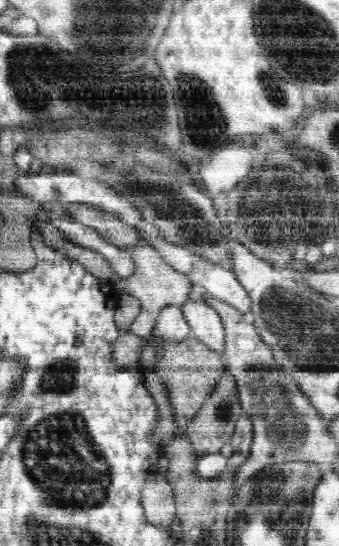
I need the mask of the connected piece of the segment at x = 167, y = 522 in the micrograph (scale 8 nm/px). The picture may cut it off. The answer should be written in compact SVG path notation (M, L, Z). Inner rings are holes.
M151 474L141 492L145 517L157 528L171 529L176 518L175 493L165 477Z

